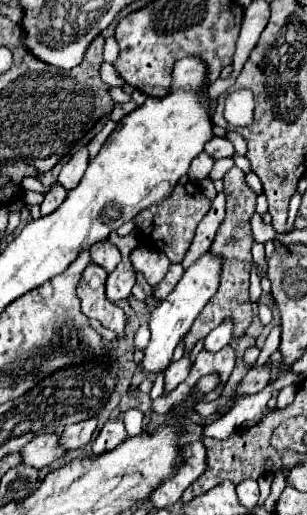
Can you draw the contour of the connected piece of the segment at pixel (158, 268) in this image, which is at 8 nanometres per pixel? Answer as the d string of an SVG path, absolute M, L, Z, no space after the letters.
M138 246L132 254L130 254L132 266L144 274L146 282L152 286L152 290L162 282L162 278L166 276L166 270L170 266L170 260L156 248L148 248L148 246Z

